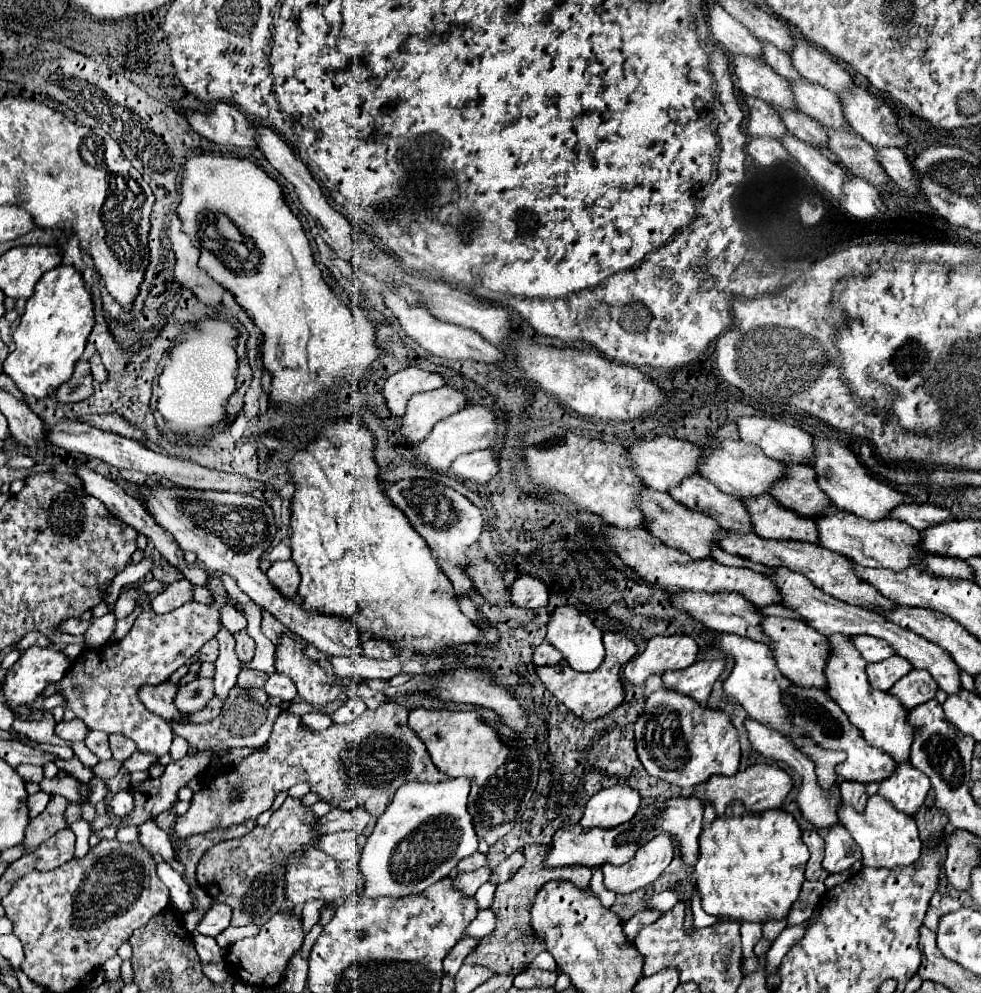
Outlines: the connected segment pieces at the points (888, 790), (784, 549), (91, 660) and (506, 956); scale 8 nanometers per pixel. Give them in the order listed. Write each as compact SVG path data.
M897 763L893 773L885 781L879 781L877 795L883 797L885 801L889 801L897 811L913 815L923 805L923 801L927 797L927 791L929 791L929 779L921 771L913 769L909 763Z
M725 533L725 537L721 537L717 541L717 545L731 553L731 555L739 555L739 557L745 557L745 559L751 559L755 563L763 563L767 567L773 567L773 565L783 565L791 571L797 571L797 573L803 573L815 587L823 589L827 595L835 597L835 599L841 599L845 603L851 603L851 605L859 605L859 607L865 607L865 609L871 609L871 607L883 607L883 609L893 609L895 603L881 597L881 593L877 593L871 585L867 585L865 581L857 579L857 575L853 573L851 569L851 561L839 553L833 553L817 543L809 545L807 541L773 541L773 539L763 539L755 533Z
M209 577L205 585L213 597L211 605L185 603L179 609L157 615L145 609L133 623L131 631L117 643L107 643L97 649L85 649L77 661L69 667L65 677L59 681L59 693L69 699L69 709L87 723L89 729L103 733L123 733L131 737L137 751L163 757L169 753L173 731L167 721L161 721L155 713L147 711L137 697L137 689L143 683L163 683L173 671L185 665L209 639L221 629L221 607L229 603L229 595L221 585L219 577Z
M525 845L525 865L507 881L497 885L495 891L495 899L491 905L491 911L497 917L497 927L493 929L491 935L483 937L477 947L469 953L469 957L465 957L465 963L469 965L483 965L487 969L491 969L493 973L519 973L523 971L529 961L545 951L545 945L541 941L537 941L533 929L529 927L529 907L533 903L535 893L541 889L541 885L545 885L547 881L553 879L563 879L563 881L571 881L577 887L589 887L593 869L591 867L559 867L559 869L545 869L543 867L543 855L545 855L547 847L545 845Z

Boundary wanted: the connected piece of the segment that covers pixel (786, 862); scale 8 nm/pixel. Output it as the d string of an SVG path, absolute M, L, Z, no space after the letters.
M769 809L757 815L731 813L717 817L711 827L703 829L699 837L699 861L695 863L695 885L701 893L705 913L721 917L725 921L755 921L759 925L771 919L785 919L801 893L807 859L809 851L801 839L801 829L793 815L783 809Z

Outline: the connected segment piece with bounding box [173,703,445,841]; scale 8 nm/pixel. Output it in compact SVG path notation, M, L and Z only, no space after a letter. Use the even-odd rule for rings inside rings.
M381 703L373 711L367 709L363 719L313 731L301 723L301 717L283 711L275 721L265 747L255 749L235 765L235 769L215 775L193 793L189 811L177 817L173 825L173 839L185 841L201 831L255 819L259 813L271 809L277 793L291 789L297 783L309 783L311 791L317 793L321 801L333 803L337 809L365 807L365 811L377 819L393 801L401 785L411 781L445 781L445 775L433 765L425 743L409 729L407 719L405 707ZM231 793L237 793L237 799L233 799Z

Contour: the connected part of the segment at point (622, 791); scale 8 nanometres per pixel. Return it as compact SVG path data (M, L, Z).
M615 785L609 789L601 789L595 793L583 811L579 821L581 827L605 827L613 829L625 821L629 821L641 805L641 797L629 785Z

